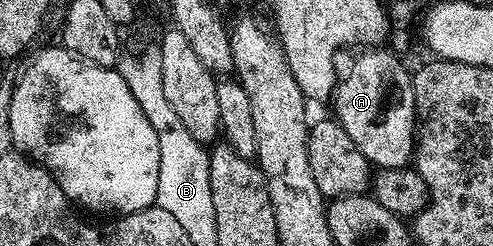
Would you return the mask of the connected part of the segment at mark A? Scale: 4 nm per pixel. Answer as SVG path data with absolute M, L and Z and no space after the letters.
M372 46L352 64L348 77L341 79L334 93L336 100L335 119L350 134L354 146L366 154L368 163L377 169L407 168L413 163L416 150L416 137L418 135L418 121L416 119L416 99L412 85L412 72L400 65L401 61L392 51L384 46Z

